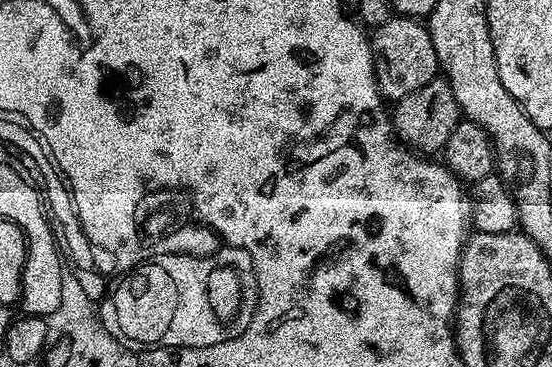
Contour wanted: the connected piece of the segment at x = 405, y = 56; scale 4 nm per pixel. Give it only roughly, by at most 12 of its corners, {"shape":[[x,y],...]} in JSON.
{"shape":[[393,16],[369,41],[384,99],[440,73],[420,19]]}

